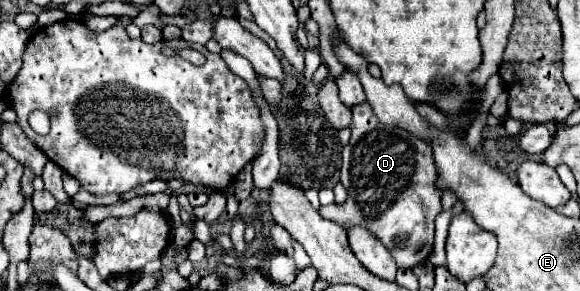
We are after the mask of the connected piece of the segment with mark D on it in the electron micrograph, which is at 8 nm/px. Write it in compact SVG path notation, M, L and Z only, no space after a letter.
M367 101L355 105L351 111L353 111L351 141L343 149L343 165L341 165L341 183L347 189L347 199L339 207L335 207L335 203L321 207L319 213L331 221L337 221L343 227L349 225L367 227L391 251L399 267L413 269L415 265L427 261L427 257L431 255L433 237L435 237L435 217L441 213L441 189L437 187L439 171L433 161L431 143L419 139L417 135L409 135L401 127L391 127L391 131L381 131L383 125L375 117Z

